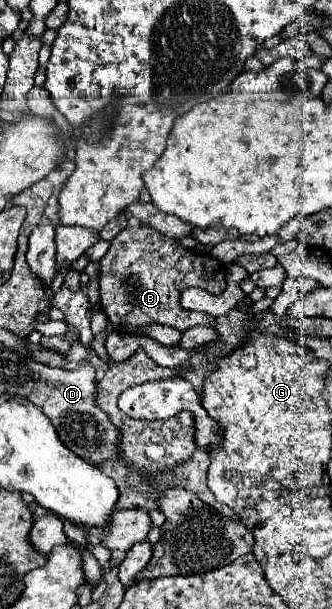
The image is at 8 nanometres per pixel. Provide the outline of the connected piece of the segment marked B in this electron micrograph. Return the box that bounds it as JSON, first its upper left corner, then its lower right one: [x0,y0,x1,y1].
[100,225,228,335]

